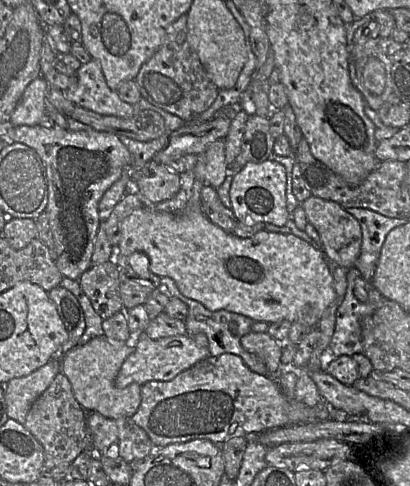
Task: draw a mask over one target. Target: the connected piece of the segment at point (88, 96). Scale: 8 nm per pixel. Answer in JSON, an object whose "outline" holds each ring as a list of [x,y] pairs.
{"outline":[[[93,58],[76,71],[78,82],[65,91],[64,96],[75,105],[101,115],[130,118],[134,115],[132,104],[123,101],[110,89],[98,61]]]}

